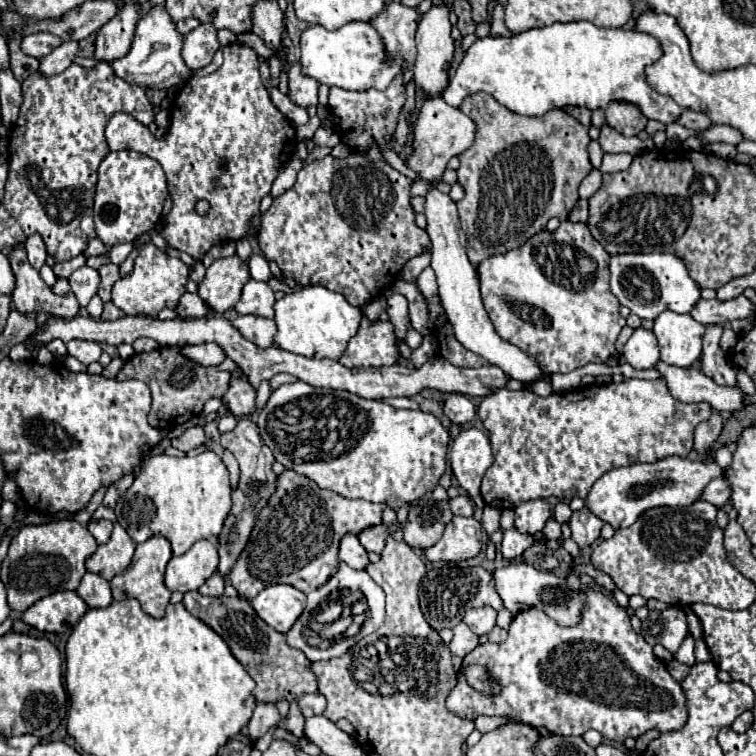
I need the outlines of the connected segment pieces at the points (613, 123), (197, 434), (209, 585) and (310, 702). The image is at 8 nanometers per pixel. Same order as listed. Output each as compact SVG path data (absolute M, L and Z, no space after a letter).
M611 103L605 109L605 123L621 135L633 137L633 135L639 135L645 129L647 119L643 117L643 113L639 113L639 109L635 109L635 105L615 105L615 103Z
M201 425L189 427L189 429L185 429L183 435L171 439L171 445L177 447L177 449L181 449L181 451L185 451L185 453L191 451L191 449L195 449L195 447L199 447L199 445L203 445L203 443L205 443L205 433L203 433Z
M219 573L211 575L201 587L199 587L199 593L201 595L209 595L209 597L221 597L223 595L223 589L225 589L225 581L221 579Z
M305 693L301 699L299 699L299 709L305 717L311 717L311 715L321 715L325 711L325 697L319 695L319 693Z

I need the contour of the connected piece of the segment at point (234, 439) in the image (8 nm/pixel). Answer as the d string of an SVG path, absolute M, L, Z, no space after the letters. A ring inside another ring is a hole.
M247 417L239 419L239 423L233 431L221 435L221 445L235 455L235 459L239 461L239 467L241 467L241 479L239 479L237 491L233 491L233 507L231 507L231 513L223 525L221 535L219 535L219 547L217 547L219 557L221 557L219 573L223 575L223 573L229 573L229 569L235 565L239 553L247 545L247 539L253 529L257 513L267 505L271 493L275 491L277 475L271 471L271 463L275 461L275 457L273 457L271 449L267 445L263 445L263 439L259 435L255 419L247 419Z

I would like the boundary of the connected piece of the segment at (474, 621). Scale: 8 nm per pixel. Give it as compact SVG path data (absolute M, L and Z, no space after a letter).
M483 607L483 609L471 609L465 613L463 621L477 633L477 635L485 635L495 627L495 617L497 611L493 607Z

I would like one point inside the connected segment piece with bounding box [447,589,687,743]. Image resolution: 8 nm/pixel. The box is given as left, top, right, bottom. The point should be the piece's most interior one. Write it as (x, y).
(599, 674)

